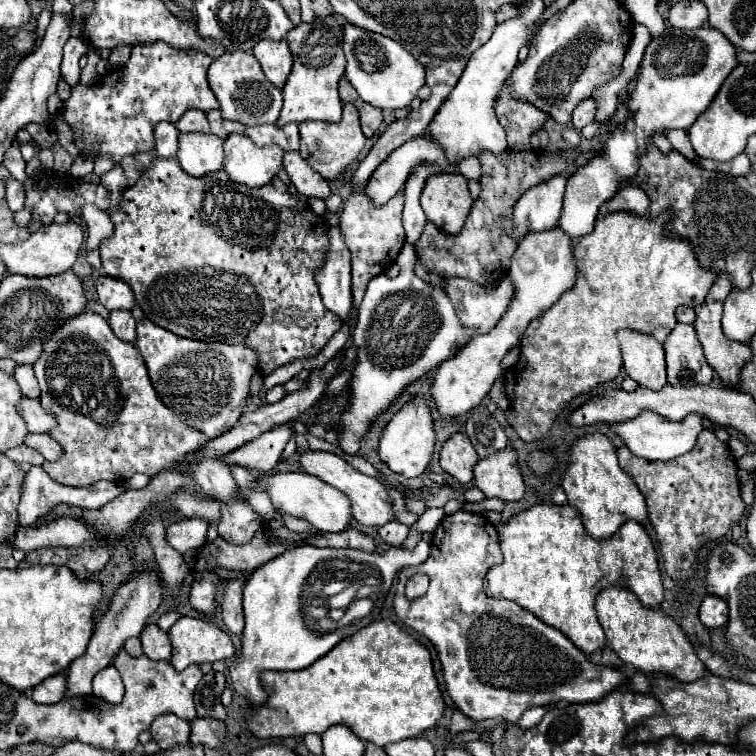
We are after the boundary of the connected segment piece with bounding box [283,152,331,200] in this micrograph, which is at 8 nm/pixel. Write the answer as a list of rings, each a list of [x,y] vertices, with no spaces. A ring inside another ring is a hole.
[[[285,152],[283,156],[283,168],[287,170],[291,182],[295,184],[297,192],[305,198],[327,198],[331,194],[329,184],[325,178],[321,178],[317,172],[313,172],[313,168],[309,168],[309,164],[305,164],[305,160],[301,158],[299,152]]]

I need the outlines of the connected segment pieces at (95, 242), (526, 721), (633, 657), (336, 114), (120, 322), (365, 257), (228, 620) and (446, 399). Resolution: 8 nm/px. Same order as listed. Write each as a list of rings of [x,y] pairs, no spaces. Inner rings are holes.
[[[85,204],[81,208],[81,218],[87,226],[87,260],[93,268],[101,268],[99,244],[113,234],[113,222],[109,212],[97,208],[95,204]]]
[[[529,708],[519,720],[517,720],[517,728],[521,730],[527,730],[527,728],[533,728],[543,716],[545,716],[547,708]]]
[[[611,584],[597,594],[595,610],[605,630],[609,646],[617,656],[641,672],[663,672],[681,682],[693,682],[705,676],[705,664],[697,658],[691,640],[683,628],[665,612],[643,606],[637,596],[619,584]]]
[[[335,16],[315,18],[313,22],[301,22],[287,34],[287,44],[293,54],[293,70],[283,88],[283,110],[277,120],[279,126],[287,122],[305,120],[341,120],[343,102],[337,92],[337,82],[345,74],[345,54],[343,54],[343,26]]]
[[[113,310],[109,316],[109,324],[117,338],[127,342],[135,340],[135,318],[129,310]]]
[[[363,192],[351,194],[351,198],[343,204],[339,214],[339,226],[345,234],[345,244],[351,250],[351,276],[353,276],[353,300],[355,308],[361,304],[367,282],[385,272],[397,258],[399,250],[405,242],[405,230],[401,226],[401,212],[403,212],[403,194],[395,194],[385,206],[375,206],[373,200]]]
[[[231,580],[223,596],[223,622],[233,634],[243,632],[241,592],[243,592],[243,580]]]
[[[553,228],[549,232],[537,232],[533,236],[527,236],[519,244],[517,252],[511,258],[509,268],[513,298],[507,312],[491,332],[473,336],[461,348],[461,352],[445,360],[435,374],[433,398],[443,416],[465,414],[487,396],[497,376],[501,376],[499,366],[501,358],[507,354],[509,348],[519,344],[525,328],[529,326],[529,320],[539,318],[541,312],[547,312],[567,290],[571,290],[573,284],[577,282],[577,274],[579,268],[573,254],[573,242],[561,228]]]

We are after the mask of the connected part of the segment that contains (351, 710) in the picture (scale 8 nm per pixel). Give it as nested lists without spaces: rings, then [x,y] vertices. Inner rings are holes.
[[[389,618],[371,622],[369,626],[361,628],[357,634],[345,638],[341,644],[337,644],[337,648],[327,652],[309,668],[297,672],[263,672],[261,684],[267,684],[269,700],[267,704],[255,708],[249,718],[249,730],[257,738],[305,736],[307,732],[321,734],[333,724],[345,724],[361,740],[373,742],[377,746],[387,746],[391,742],[419,736],[421,732],[433,728],[445,712],[445,700],[433,672],[429,650]]]

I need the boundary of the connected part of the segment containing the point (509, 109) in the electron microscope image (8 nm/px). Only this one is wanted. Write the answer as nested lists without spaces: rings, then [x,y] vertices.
[[[509,80],[503,84],[501,94],[495,100],[495,114],[501,126],[507,130],[509,148],[513,150],[531,150],[529,138],[535,130],[539,130],[547,118],[545,112],[535,108],[531,102],[517,100],[513,94]]]

